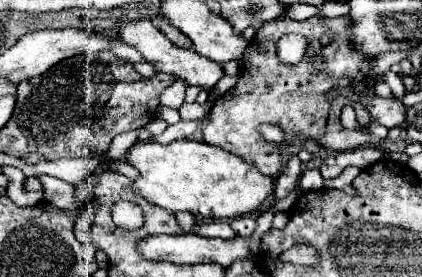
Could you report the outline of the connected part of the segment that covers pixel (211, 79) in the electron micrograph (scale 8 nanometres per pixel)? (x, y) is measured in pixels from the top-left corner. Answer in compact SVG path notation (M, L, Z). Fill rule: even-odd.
M151 19L125 21L125 23L121 25L119 39L125 41L127 45L135 47L135 49L155 67L155 71L173 73L173 75L177 75L177 77L183 77L183 79L187 79L189 85L203 85L203 87L207 89L207 87L213 87L213 85L223 77L223 67L221 67L219 63L201 57L201 55L195 53L193 49L181 49L181 47L173 45L159 29L151 23Z

